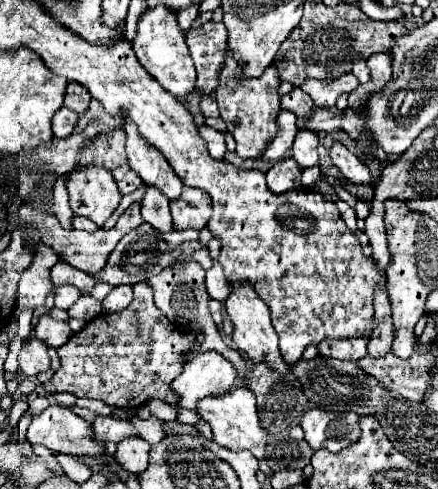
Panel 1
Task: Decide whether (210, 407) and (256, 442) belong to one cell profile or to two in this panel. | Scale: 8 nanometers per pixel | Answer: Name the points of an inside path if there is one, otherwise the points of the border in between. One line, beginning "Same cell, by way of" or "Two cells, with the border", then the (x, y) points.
Same cell, by way of (238, 422)

